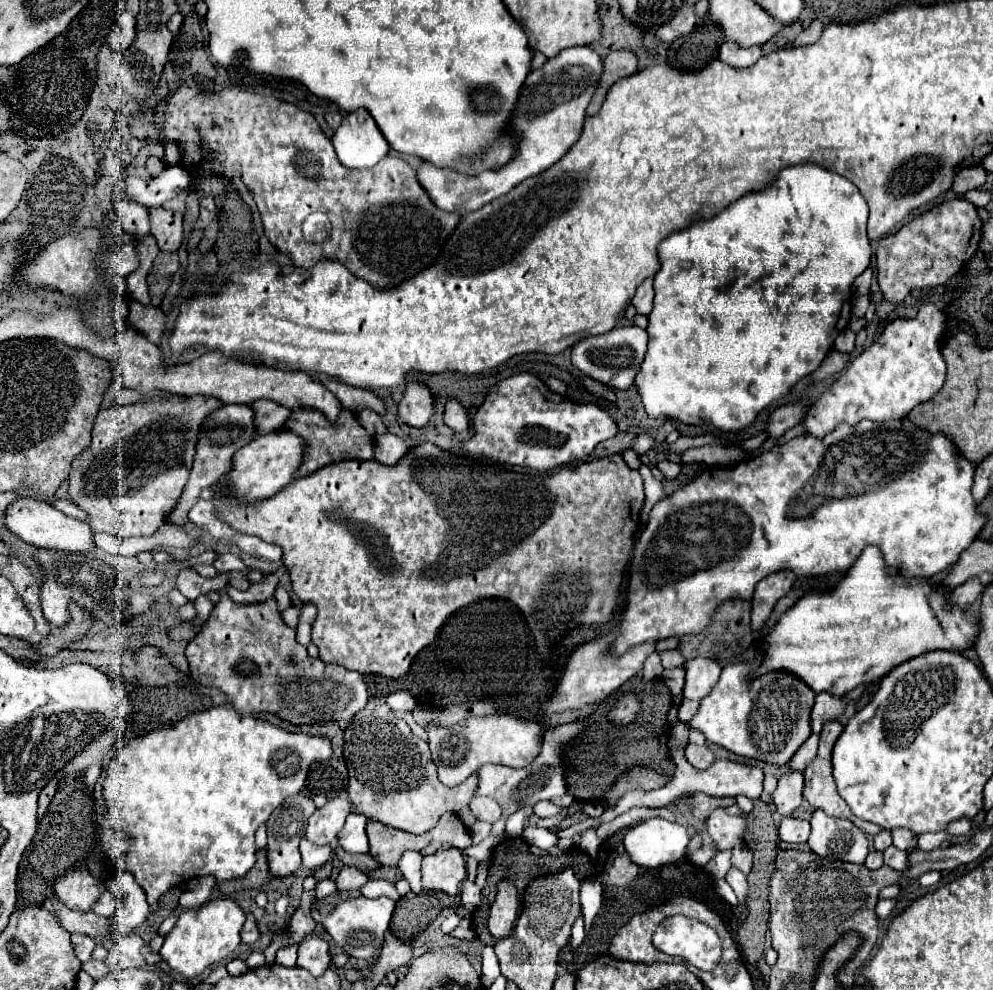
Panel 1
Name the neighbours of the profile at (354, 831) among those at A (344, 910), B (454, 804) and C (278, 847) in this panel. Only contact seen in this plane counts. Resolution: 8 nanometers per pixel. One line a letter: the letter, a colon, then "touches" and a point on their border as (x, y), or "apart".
A: apart
B: touches (361, 814)
C: apart

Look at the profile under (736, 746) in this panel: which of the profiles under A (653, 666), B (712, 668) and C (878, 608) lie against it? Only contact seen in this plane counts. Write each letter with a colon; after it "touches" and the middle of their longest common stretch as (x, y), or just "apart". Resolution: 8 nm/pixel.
A: apart
B: touches (715, 685)
C: touches (785, 670)

